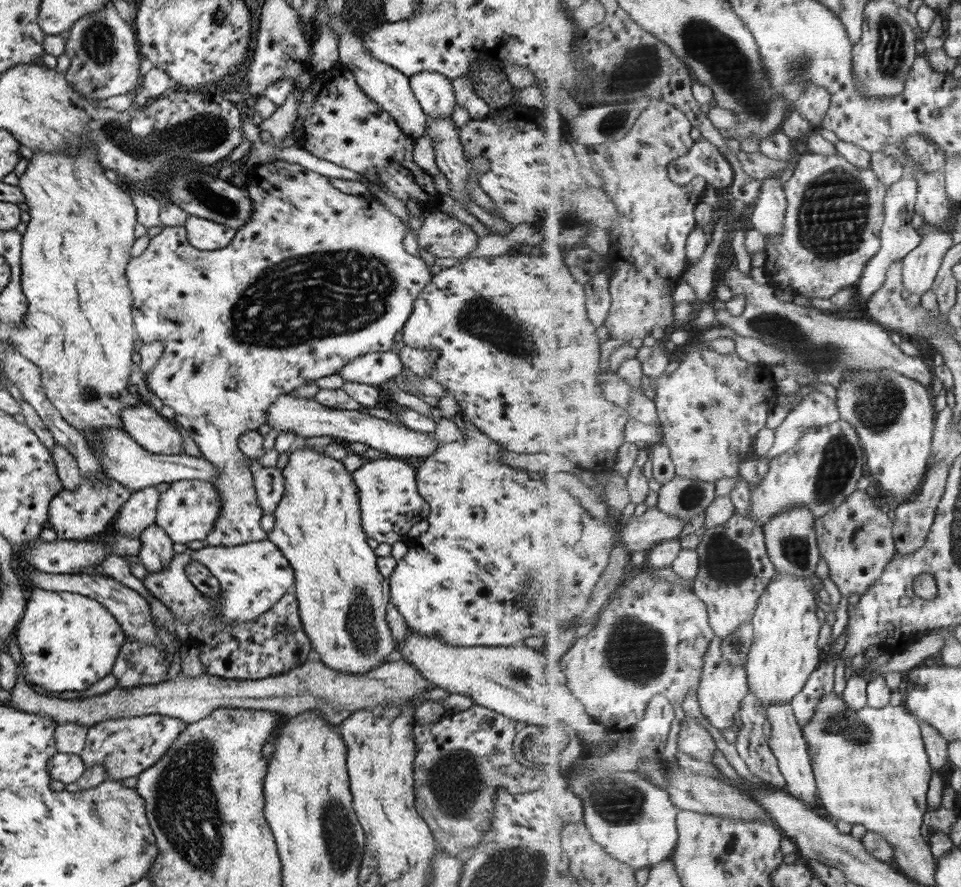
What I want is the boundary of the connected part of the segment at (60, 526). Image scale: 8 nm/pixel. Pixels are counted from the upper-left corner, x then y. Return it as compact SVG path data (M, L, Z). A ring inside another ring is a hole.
M80 476L79 486L75 490L61 489L48 504L48 524L56 534L57 539L82 540L96 537L101 534L107 523L115 519L119 507L132 493L128 488L116 480L107 477L99 482L89 477Z

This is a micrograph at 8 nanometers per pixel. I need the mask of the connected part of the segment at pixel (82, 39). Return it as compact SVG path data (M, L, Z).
M111 3L94 13L80 16L72 22L68 31L64 54L70 65L63 75L79 93L101 102L108 96L138 92L141 55L136 46L135 32L117 15Z

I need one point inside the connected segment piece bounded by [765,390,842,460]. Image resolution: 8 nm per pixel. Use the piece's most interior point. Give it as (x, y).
(817, 410)

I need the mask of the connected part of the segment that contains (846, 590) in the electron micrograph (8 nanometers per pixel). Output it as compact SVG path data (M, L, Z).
M855 491L837 509L830 510L825 517L815 522L820 554L829 566L829 576L841 592L841 596L852 594L863 596L871 585L882 577L897 553L894 539L894 520L875 506L869 492Z

